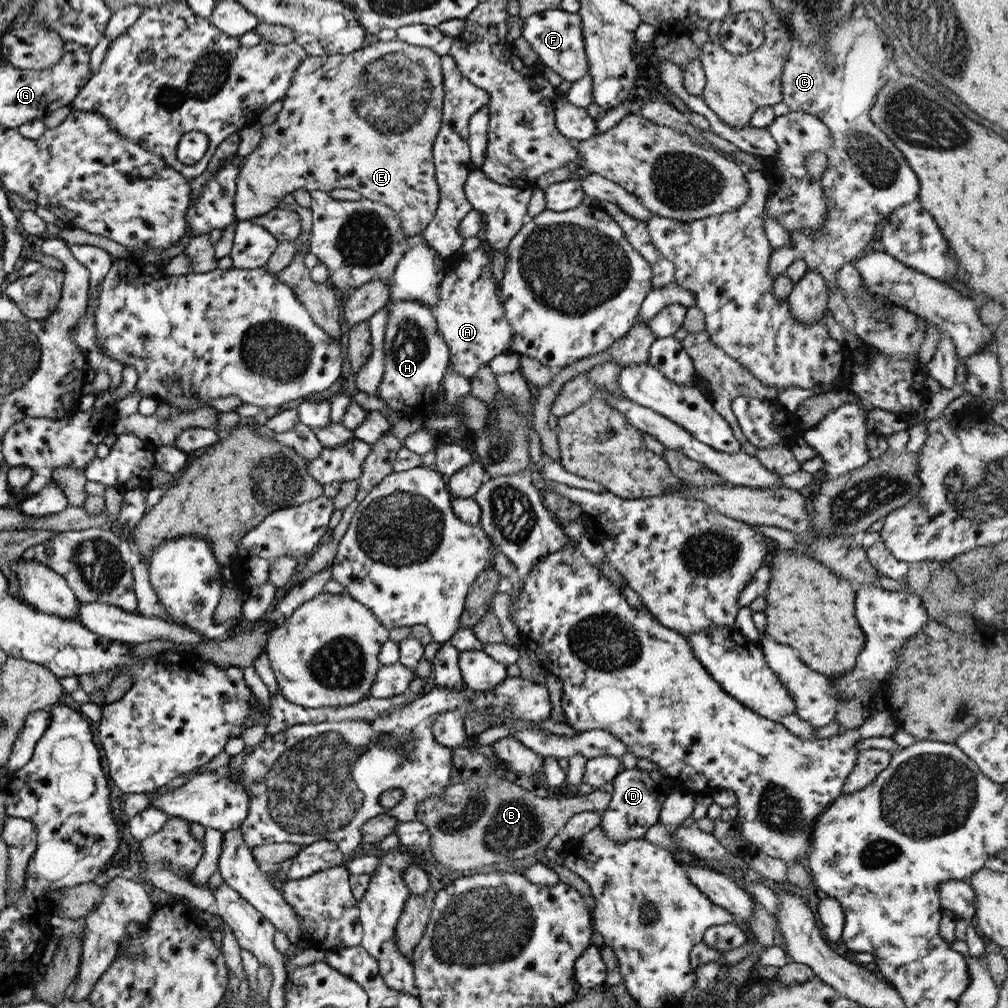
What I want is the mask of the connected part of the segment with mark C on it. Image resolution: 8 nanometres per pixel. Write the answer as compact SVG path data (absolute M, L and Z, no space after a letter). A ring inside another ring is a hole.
M861 6L851 10L847 20L831 24L828 32L831 32L831 34L827 34L824 40L816 40L810 46L802 44L801 40L794 40L780 77L782 96L780 101L787 106L788 112L801 111L819 118L831 134L829 135L831 145L824 152L827 162L825 162L825 169L823 169L820 180L821 189L823 189L823 195L825 195L825 207L827 207L823 230L815 232L815 234L807 232L807 230L789 232L787 234L789 235L789 244L771 251L767 263L767 272L769 272L771 280L774 280L776 276L785 272L785 269L793 260L804 260L808 268L813 268L815 272L819 272L824 282L829 284L828 314L843 329L852 332L853 314L838 296L839 288L835 283L835 273L841 265L849 263L851 258L855 258L855 254L859 254L867 246L867 242L873 236L875 224L879 220L887 218L895 208L917 200L919 182L915 174L909 170L909 165L900 151L881 132L881 129L873 124L869 114L867 114L869 108L873 106L875 94L887 82L887 78L883 78L881 74L883 74L883 68L889 64L889 60L893 56L891 50L889 50L889 42L887 42L885 34L879 30L879 26L871 18L865 16Z

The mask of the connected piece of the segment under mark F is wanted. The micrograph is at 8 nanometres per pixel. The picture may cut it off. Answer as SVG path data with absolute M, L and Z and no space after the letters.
M545 9L524 19L521 37L533 49L539 61L563 81L575 83L588 72L587 59L580 32L580 19L577 13L563 12L561 9Z

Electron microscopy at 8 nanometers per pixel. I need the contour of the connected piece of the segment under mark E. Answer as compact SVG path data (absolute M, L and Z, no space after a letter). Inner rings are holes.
M393 38L389 42L380 42L373 39L364 47L347 55L320 55L306 57L301 60L291 78L291 83L284 97L281 99L281 110L277 113L273 123L261 126L261 139L257 147L248 156L245 156L239 169L239 174L235 179L236 189L233 197L236 220L238 222L250 220L255 215L261 216L261 214L269 212L269 210L277 206L285 194L291 194L297 189L307 190L309 193L313 190L328 193L333 189L349 189L357 192L357 194L361 194L362 198L379 204L385 204L387 208L391 208L391 212L402 223L401 232L405 236L420 234L425 226L427 226L429 220L433 218L439 200L434 175L434 164L432 162L432 143L440 127L444 95L442 90L441 62L439 62L439 59L440 57L437 54L434 54L427 48L408 46Z

